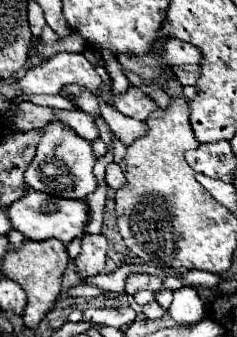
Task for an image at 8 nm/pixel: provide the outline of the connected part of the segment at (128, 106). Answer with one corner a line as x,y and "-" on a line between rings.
108,87
102,91
102,97
106,103
116,107
120,113
124,113
132,119
138,119
138,121
144,121
148,117
148,113
156,107
154,101
150,97
146,97
138,87
128,87
128,91
118,97
112,97
110,87

